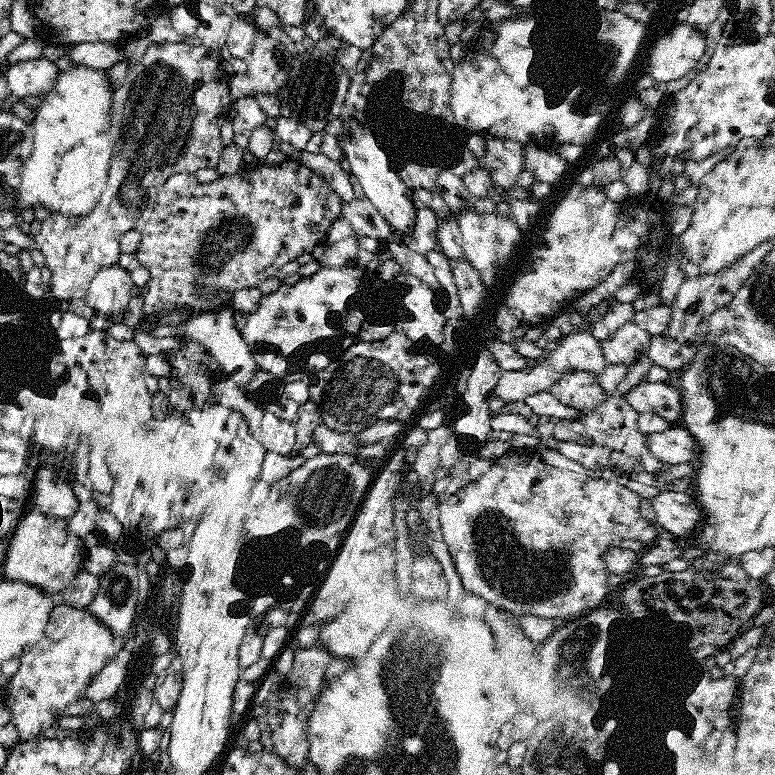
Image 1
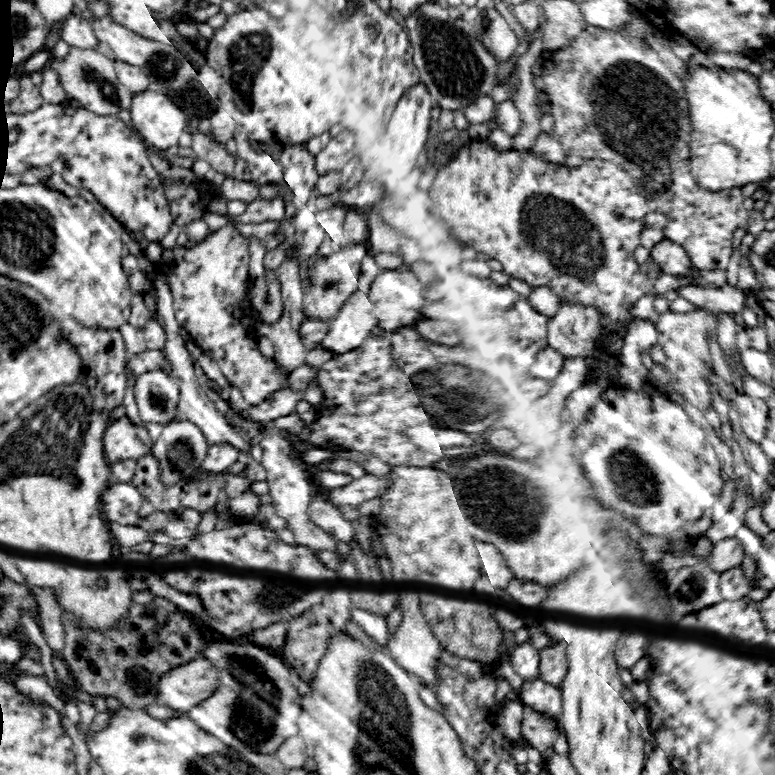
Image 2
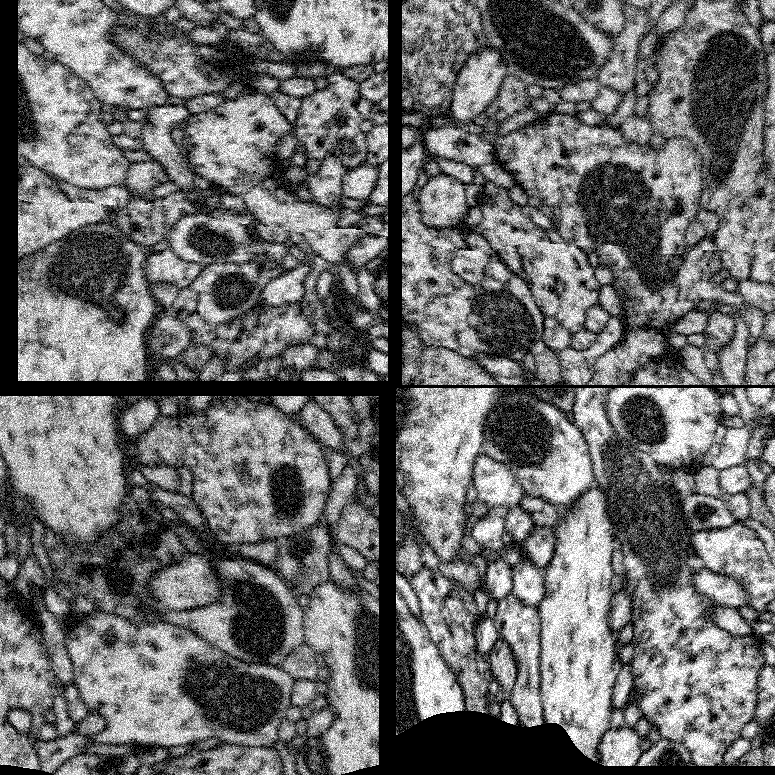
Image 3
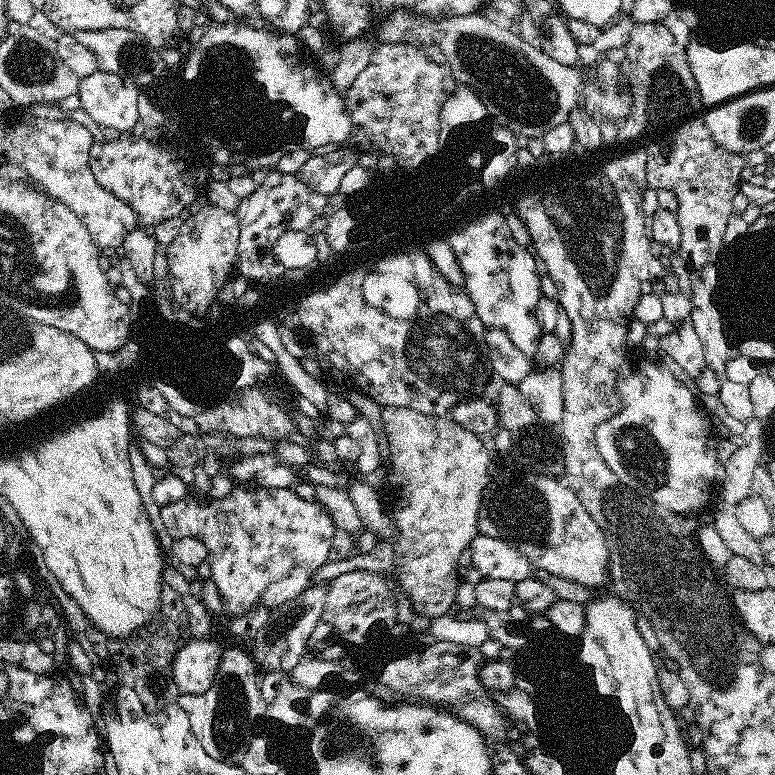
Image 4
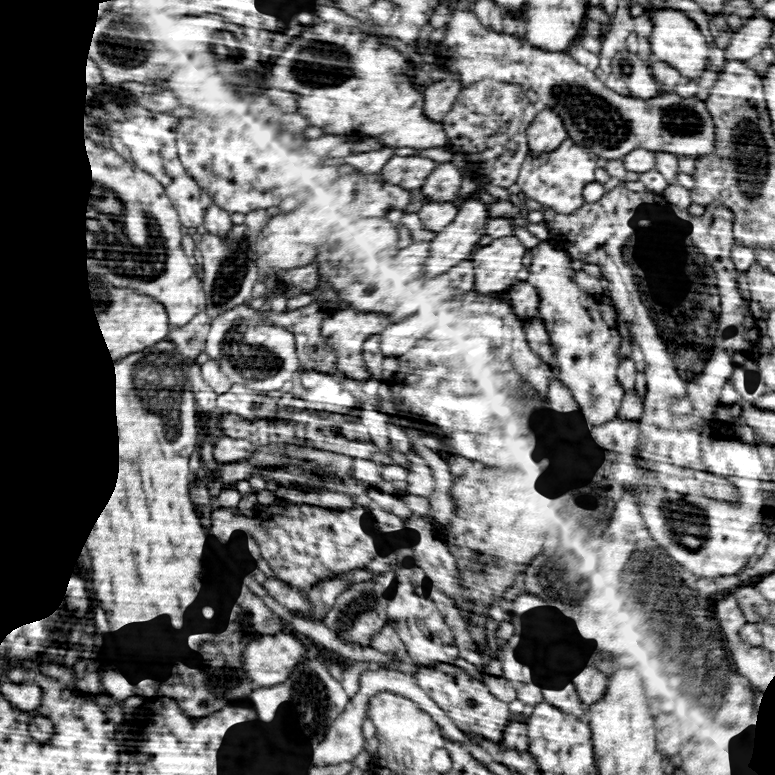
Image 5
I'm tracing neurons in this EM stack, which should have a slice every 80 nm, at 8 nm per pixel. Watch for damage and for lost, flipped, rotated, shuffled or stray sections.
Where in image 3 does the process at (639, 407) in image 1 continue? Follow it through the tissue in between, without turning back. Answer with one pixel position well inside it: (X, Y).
(164, 269)

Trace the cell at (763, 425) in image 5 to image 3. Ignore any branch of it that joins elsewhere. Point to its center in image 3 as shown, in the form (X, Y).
(733, 366)

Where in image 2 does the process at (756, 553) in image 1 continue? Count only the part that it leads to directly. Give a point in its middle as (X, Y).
(48, 600)

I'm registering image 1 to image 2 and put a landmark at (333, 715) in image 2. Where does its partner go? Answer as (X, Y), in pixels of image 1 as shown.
(469, 693)

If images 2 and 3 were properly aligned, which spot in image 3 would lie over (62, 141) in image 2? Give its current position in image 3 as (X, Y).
(27, 5)

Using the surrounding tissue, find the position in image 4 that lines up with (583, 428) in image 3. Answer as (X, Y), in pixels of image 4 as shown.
(578, 485)

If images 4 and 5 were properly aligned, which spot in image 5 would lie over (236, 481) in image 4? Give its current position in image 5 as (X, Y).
(277, 486)

